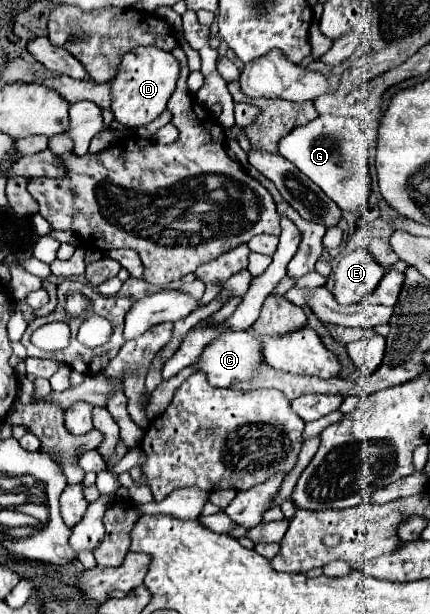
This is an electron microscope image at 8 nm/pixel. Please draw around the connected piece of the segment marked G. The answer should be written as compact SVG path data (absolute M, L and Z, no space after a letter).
M319 115L307 125L291 129L283 139L279 139L279 153L291 161L303 175L307 175L315 185L319 185L329 199L333 199L343 211L357 211L367 205L367 195L371 189L371 177L367 171L367 157L351 157L345 149L345 121L333 115Z

